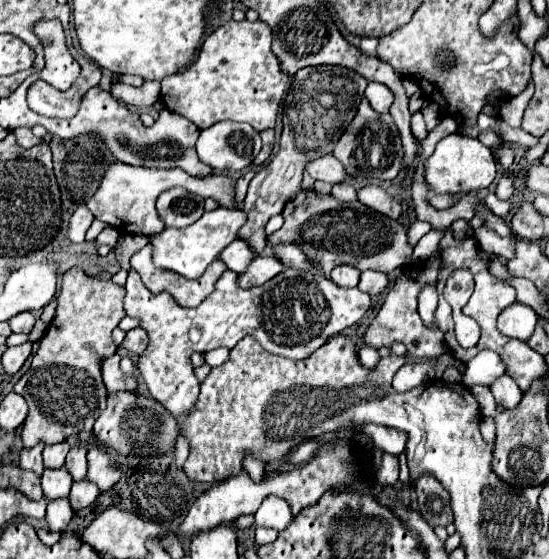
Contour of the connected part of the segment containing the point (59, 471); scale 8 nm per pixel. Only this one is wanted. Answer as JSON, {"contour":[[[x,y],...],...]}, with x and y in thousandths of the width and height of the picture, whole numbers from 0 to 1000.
{"contour":[[[84,837],[77,848],[77,877],[87,894],[120,891],[131,869],[131,852],[117,837]]]}

